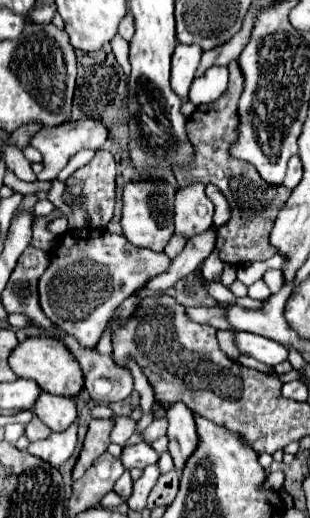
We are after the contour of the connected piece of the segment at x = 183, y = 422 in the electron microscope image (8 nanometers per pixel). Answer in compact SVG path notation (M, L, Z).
M176 403L168 409L162 409L162 415L170 421L168 427L168 437L170 437L170 455L174 459L174 467L176 471L182 473L184 469L184 461L188 461L188 457L196 451L196 423L194 423L194 415L190 409L184 407L184 403Z

